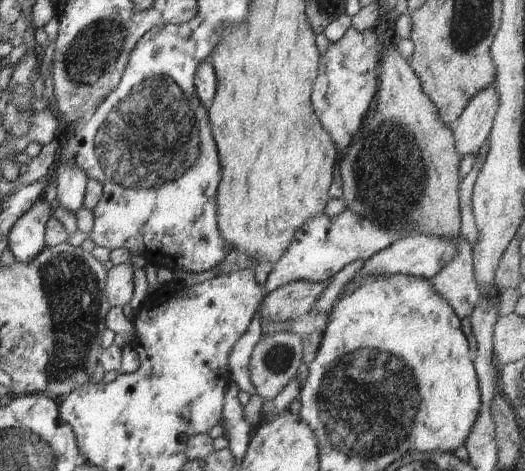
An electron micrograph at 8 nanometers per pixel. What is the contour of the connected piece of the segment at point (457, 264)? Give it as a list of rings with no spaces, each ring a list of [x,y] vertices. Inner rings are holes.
[[[462,236],[455,239],[458,244],[456,256],[442,266],[428,282],[432,288],[450,304],[460,320],[469,318],[474,308],[479,304],[480,290],[474,280],[472,254],[470,243]]]

